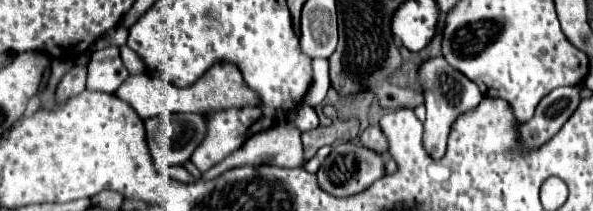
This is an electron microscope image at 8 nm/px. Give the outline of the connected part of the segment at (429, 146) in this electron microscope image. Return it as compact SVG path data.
M443 57L425 61L419 69L419 81L421 81L423 93L425 93L425 107L427 107L427 121L423 123L423 127L425 127L423 147L429 157L441 159L447 149L447 133L449 133L453 121L461 113L471 111L475 105L479 105L483 95L473 81L469 81L463 73L459 73L457 69L447 65L447 61L443 61Z

